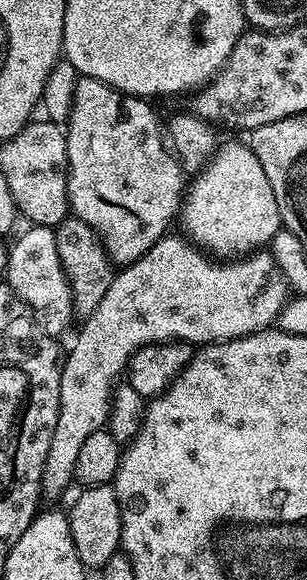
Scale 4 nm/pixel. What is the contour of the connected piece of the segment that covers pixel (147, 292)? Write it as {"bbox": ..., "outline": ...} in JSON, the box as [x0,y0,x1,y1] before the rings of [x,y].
{"bbox":[40,236,288,501],"outline":[[[181,236],[178,237],[161,237],[147,253],[140,255],[140,259],[119,268],[108,291],[104,291],[104,299],[100,299],[96,311],[92,311],[92,315],[81,322],[82,330],[79,331],[70,354],[67,357],[65,354],[61,362],[60,407],[56,427],[52,431],[52,443],[48,447],[42,468],[40,493],[45,500],[46,497],[50,501],[56,500],[72,485],[76,455],[80,452],[84,439],[88,439],[92,431],[107,424],[112,383],[123,376],[126,362],[135,350],[164,341],[188,341],[195,347],[212,345],[216,341],[230,341],[234,337],[243,337],[246,333],[255,333],[257,329],[269,329],[277,322],[278,313],[288,300],[288,290],[270,256],[258,251],[245,259],[212,265],[203,252],[188,244]]]}

